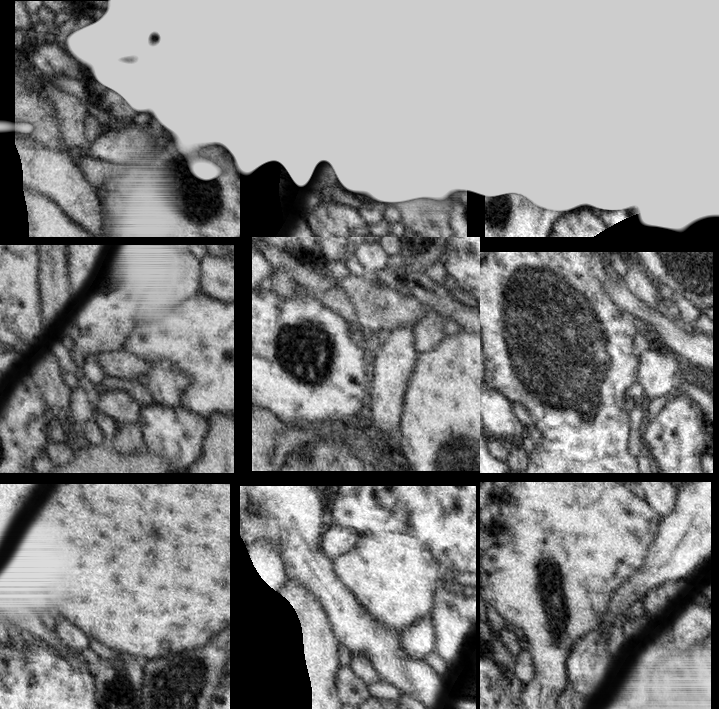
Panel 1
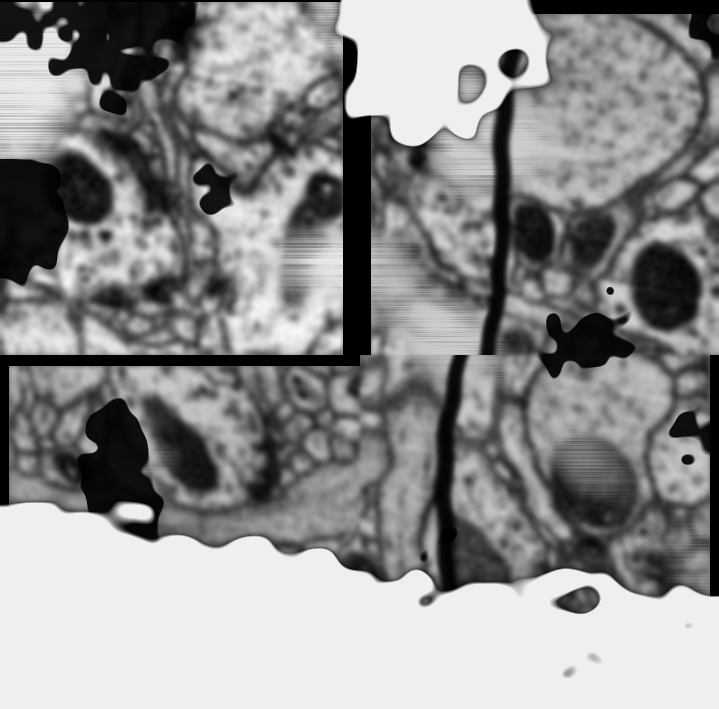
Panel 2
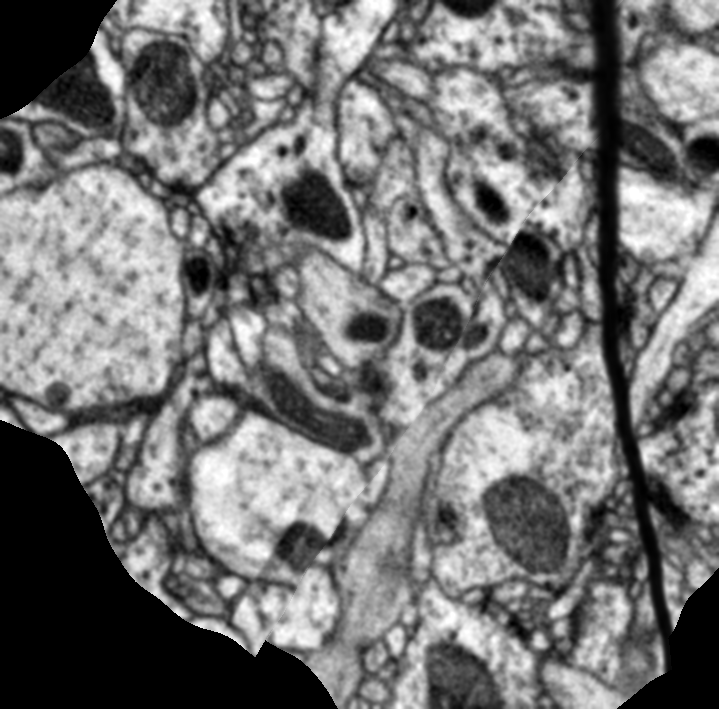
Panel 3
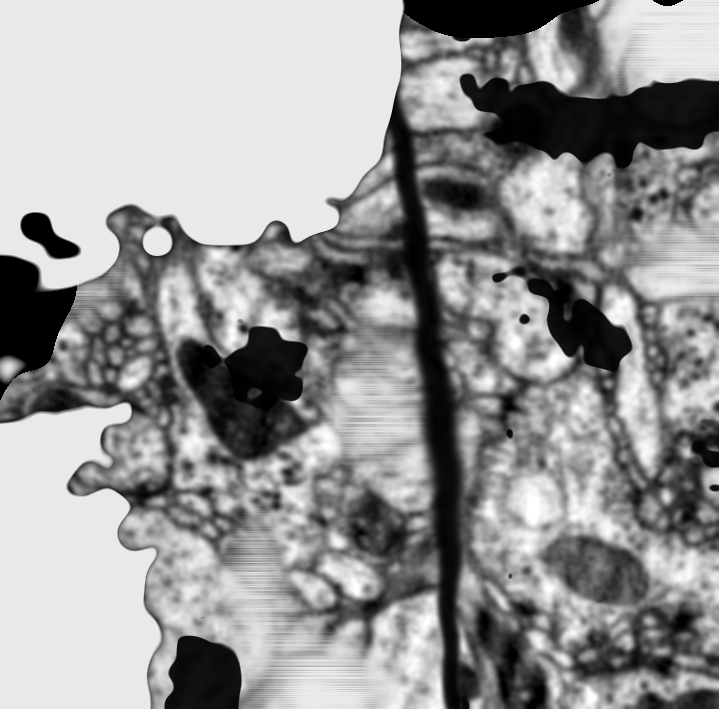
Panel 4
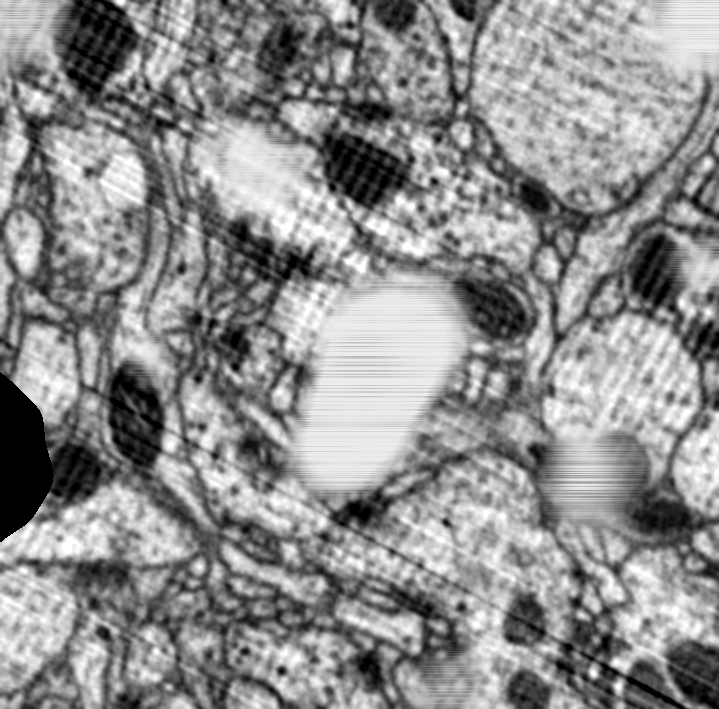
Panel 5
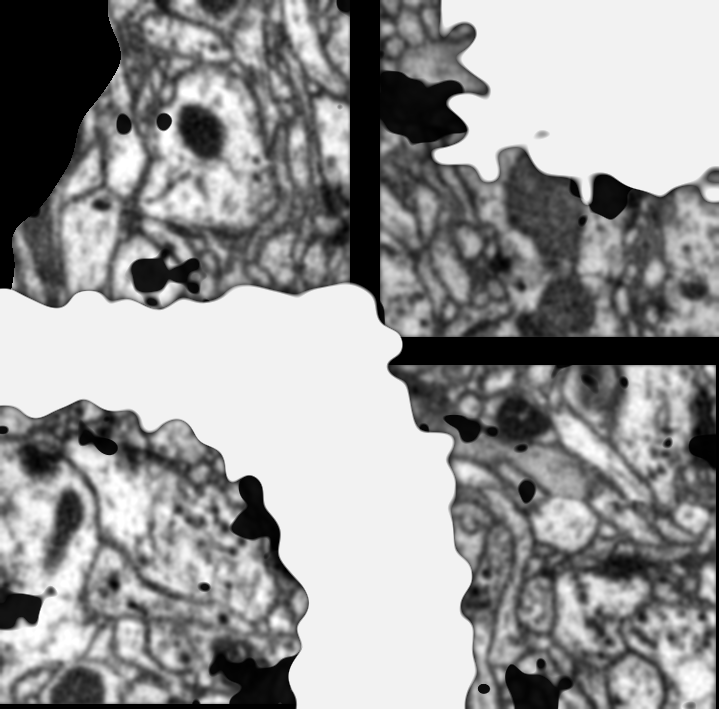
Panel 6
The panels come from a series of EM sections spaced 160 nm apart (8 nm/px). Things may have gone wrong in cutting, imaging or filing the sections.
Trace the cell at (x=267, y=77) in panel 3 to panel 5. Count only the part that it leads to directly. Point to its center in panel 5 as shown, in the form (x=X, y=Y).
(x=343, y=60)

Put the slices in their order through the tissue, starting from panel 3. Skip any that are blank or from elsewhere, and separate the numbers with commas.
3, 4, 5, 6, 2, 1

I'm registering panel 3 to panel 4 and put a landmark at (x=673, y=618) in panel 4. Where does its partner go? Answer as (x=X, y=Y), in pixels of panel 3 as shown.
(x=555, y=622)

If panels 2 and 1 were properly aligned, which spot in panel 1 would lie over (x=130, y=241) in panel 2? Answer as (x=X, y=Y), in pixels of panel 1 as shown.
(x=466, y=494)

